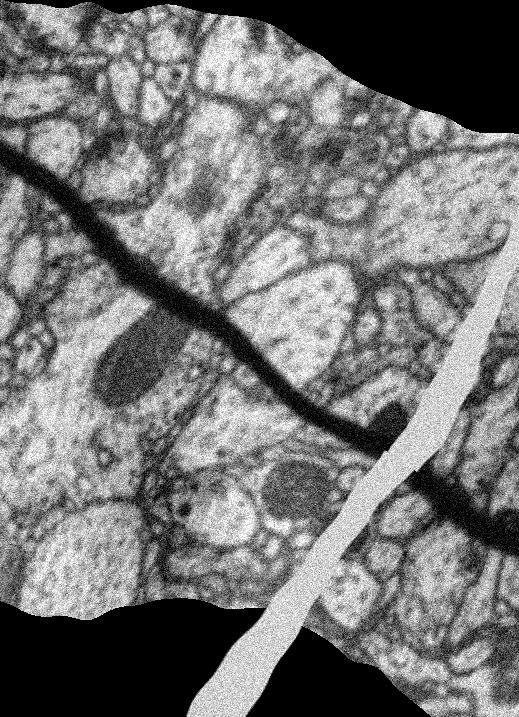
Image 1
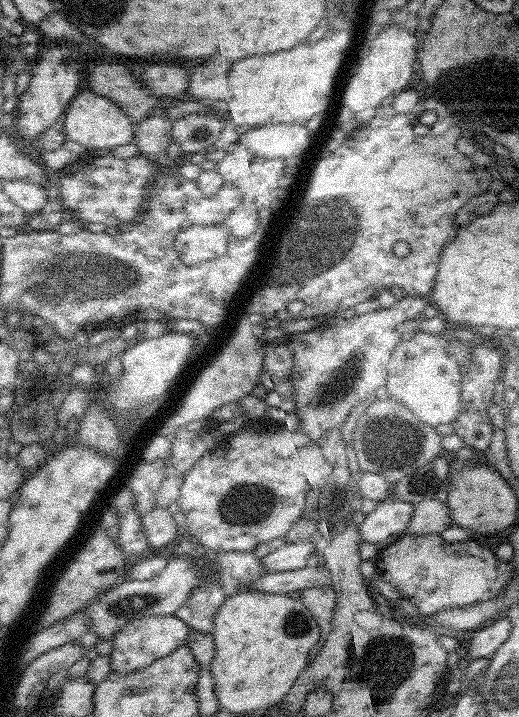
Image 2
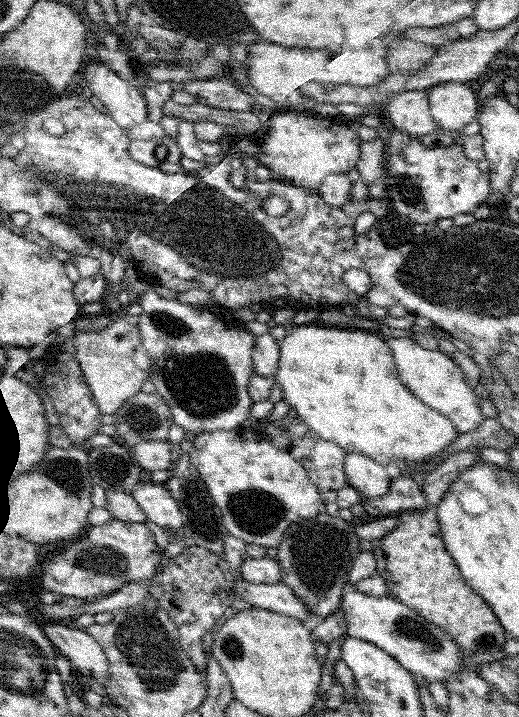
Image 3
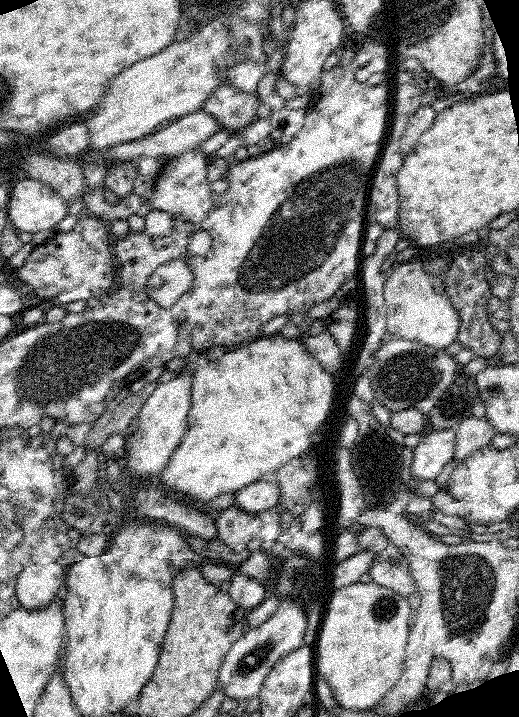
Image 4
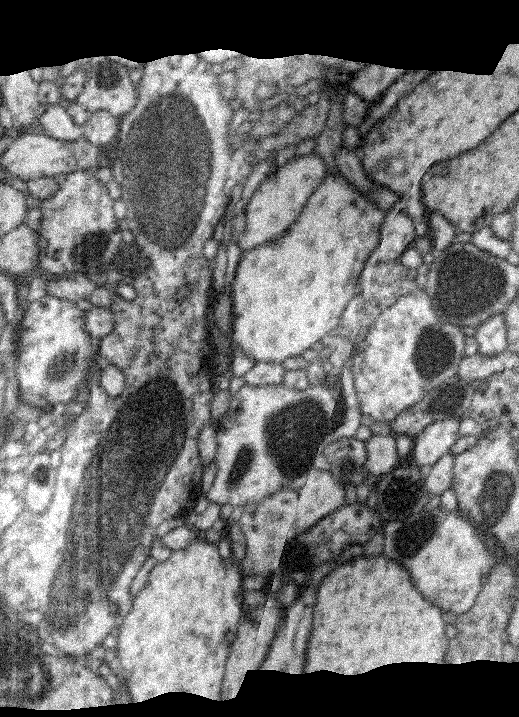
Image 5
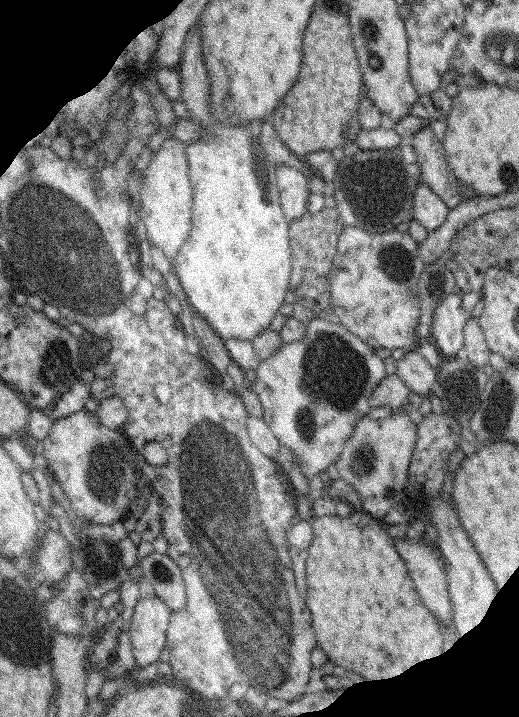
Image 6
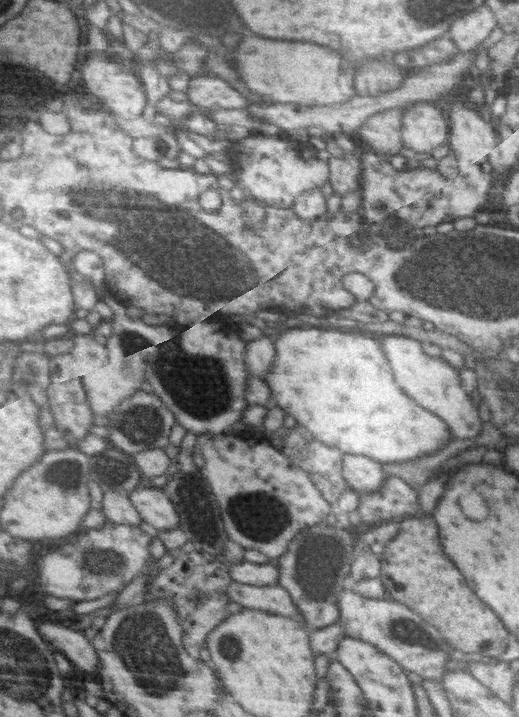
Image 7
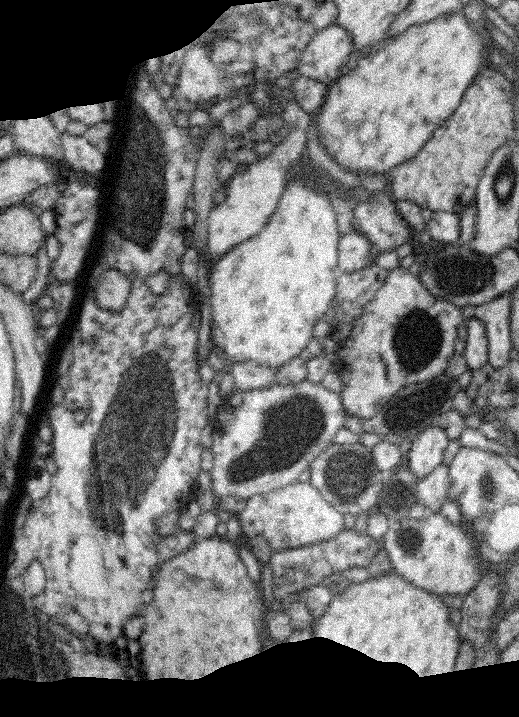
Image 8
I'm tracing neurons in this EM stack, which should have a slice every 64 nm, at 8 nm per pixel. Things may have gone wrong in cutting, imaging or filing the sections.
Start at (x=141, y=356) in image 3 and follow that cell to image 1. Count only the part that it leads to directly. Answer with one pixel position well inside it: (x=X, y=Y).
(x=215, y=510)

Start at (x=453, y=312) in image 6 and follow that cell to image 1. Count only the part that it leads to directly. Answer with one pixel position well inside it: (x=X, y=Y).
(x=400, y=513)

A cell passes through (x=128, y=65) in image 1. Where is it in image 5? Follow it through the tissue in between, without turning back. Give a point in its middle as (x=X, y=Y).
(x=19, y=90)

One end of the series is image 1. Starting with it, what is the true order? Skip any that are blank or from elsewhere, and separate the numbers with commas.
1, 2, 4, 8, 7, 3, 5, 6

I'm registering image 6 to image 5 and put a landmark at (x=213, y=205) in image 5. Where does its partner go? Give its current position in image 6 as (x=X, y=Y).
(x=123, y=252)

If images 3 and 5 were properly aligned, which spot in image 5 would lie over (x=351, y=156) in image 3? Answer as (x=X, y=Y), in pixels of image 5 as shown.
(x=58, y=307)

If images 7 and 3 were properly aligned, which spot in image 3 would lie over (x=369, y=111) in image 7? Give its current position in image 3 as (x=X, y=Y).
(x=396, y=89)

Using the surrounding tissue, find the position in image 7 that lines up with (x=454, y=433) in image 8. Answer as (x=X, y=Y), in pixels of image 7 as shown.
(x=163, y=535)

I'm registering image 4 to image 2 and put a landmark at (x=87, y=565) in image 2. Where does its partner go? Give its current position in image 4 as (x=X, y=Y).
(x=211, y=629)

